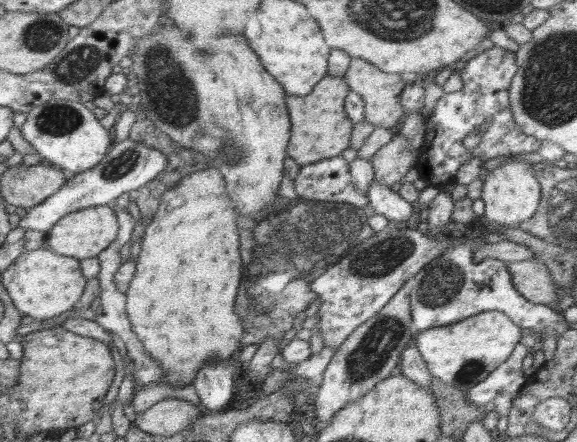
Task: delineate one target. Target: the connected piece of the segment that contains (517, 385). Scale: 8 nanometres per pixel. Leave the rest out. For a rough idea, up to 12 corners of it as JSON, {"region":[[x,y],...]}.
{"region":[[517,344],[501,366],[465,392],[483,409],[500,394],[517,400],[525,390],[522,363],[529,349]]}

